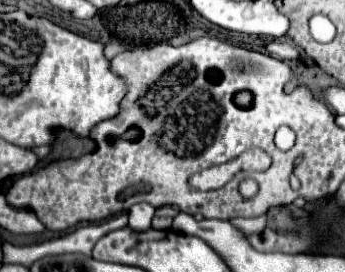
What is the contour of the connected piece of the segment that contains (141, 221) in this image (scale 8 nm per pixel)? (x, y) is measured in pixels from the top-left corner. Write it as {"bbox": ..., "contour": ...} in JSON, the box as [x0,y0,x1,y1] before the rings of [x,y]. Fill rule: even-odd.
{"bbox":[129,203,155,231],"contour":[[[137,203],[129,209],[129,227],[135,231],[145,231],[151,227],[155,209],[149,203]]]}

